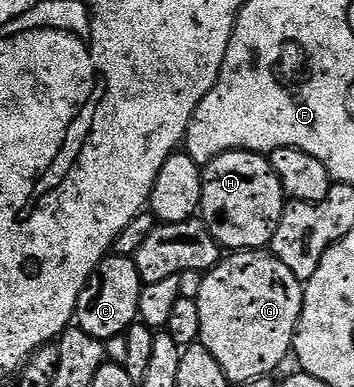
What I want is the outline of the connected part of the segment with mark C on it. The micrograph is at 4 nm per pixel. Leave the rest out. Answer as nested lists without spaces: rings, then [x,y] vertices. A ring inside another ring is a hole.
[[[108,255],[99,262],[99,266],[89,276],[87,286],[83,286],[83,290],[77,299],[77,314],[75,317],[76,327],[81,328],[87,334],[91,334],[91,338],[112,342],[113,339],[124,337],[132,324],[138,323],[139,317],[139,298],[142,290],[141,275],[137,269],[136,259],[132,256],[115,256]]]

